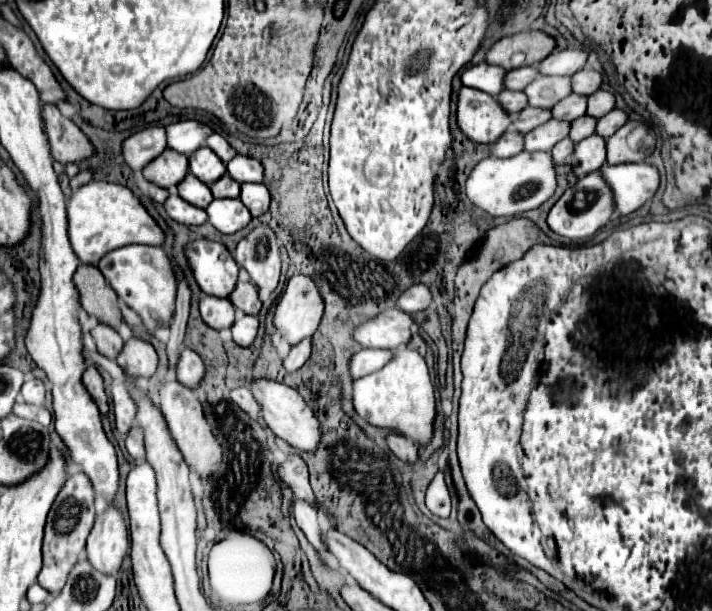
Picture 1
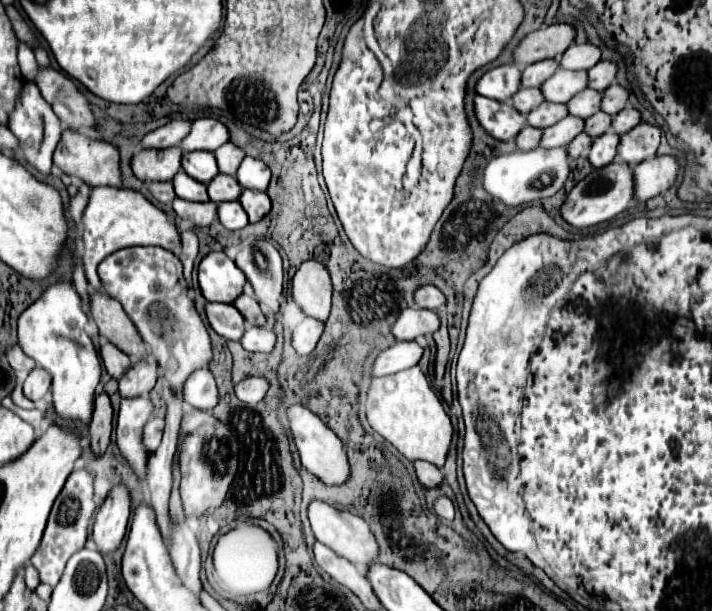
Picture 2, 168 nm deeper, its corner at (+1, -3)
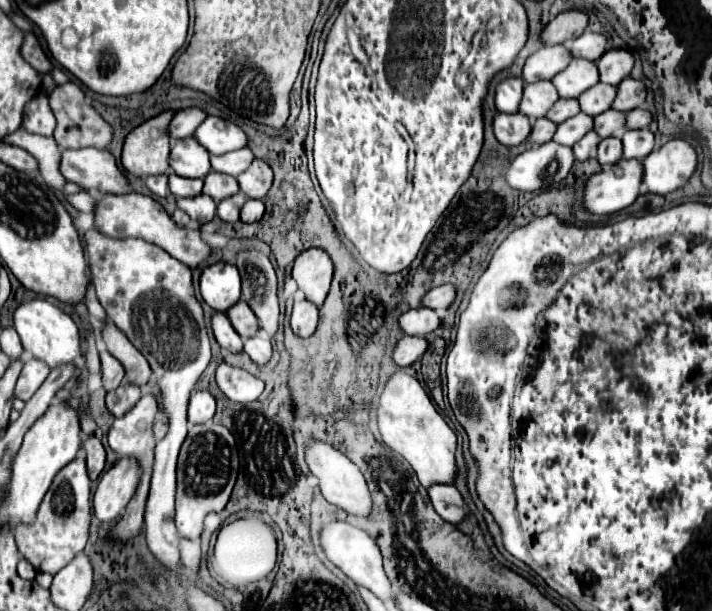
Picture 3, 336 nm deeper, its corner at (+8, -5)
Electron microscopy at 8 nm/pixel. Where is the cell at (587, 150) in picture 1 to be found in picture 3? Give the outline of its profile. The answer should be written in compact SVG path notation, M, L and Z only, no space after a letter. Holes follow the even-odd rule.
M615 137L601 139L599 149L597 149L597 159L601 165L617 163L621 159L621 139L615 139Z

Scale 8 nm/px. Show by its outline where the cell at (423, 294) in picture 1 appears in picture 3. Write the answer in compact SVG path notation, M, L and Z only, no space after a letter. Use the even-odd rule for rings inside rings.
M441 285L431 289L429 293L423 295L421 305L429 309L447 309L455 301L455 289L453 285Z

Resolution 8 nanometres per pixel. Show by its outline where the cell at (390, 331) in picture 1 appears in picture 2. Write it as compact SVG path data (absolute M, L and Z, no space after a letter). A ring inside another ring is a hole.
M404 309L392 327L398 341L412 341L420 335L432 335L440 327L440 317L430 309Z

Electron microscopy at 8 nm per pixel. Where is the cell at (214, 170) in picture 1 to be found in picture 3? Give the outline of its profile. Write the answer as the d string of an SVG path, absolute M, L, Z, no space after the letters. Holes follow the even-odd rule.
M193 137L181 139L173 145L169 163L179 177L187 179L203 179L211 171L207 149L201 149Z

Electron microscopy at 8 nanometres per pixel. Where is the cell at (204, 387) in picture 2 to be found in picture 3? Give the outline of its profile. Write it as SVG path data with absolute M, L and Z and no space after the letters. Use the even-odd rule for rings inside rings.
M193 391L189 399L189 423L207 423L215 415L215 397L209 391Z

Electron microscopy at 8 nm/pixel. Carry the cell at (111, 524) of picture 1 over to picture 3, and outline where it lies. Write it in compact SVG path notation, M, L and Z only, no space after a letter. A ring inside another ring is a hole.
M123 457L101 477L97 485L97 491L93 495L95 517L103 523L117 521L125 511L129 499L133 497L137 481L139 481L137 461L129 461L127 457Z

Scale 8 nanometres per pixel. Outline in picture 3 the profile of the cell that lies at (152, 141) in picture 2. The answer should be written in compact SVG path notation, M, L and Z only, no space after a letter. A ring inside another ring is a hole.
M195 107L175 113L175 117L173 117L171 123L169 123L169 137L171 137L171 141L191 137L191 135L195 133L197 125L201 125L201 121L203 121L205 117L207 117L207 115L205 115L201 109L195 109Z

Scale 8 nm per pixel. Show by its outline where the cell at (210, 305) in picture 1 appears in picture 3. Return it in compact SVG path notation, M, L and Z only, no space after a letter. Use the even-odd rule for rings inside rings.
M221 311L213 313L211 327L213 327L213 335L221 347L225 347L233 353L239 353L243 349L243 341L239 337L239 333L233 329L233 325L225 313L221 313Z

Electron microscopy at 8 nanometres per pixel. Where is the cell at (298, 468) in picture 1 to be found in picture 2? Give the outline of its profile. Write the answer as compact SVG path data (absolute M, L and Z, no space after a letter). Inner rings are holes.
M312 501L308 507L308 517L314 529L314 535L320 543L324 543L326 547L330 547L332 551L336 551L336 555L348 559L350 563L356 563L356 567L360 567L360 571L368 571L368 567L372 563L376 563L376 555L378 555L378 543L376 537L372 535L368 523L364 523L364 519L360 519L358 515L350 513L350 511L340 511L334 509L322 501Z

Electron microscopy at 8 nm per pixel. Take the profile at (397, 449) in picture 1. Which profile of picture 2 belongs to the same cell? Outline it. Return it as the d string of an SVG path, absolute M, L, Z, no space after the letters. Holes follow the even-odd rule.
M416 461L414 467L416 467L420 483L426 489L440 489L440 485L442 485L444 479L442 479L442 473L440 473L438 467L434 467L432 463L426 463L426 461Z

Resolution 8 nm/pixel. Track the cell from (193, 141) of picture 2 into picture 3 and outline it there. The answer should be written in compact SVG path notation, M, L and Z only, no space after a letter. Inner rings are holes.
M207 117L197 127L193 137L197 139L199 145L203 145L213 155L223 155L247 145L245 133L237 125L223 121L219 117Z

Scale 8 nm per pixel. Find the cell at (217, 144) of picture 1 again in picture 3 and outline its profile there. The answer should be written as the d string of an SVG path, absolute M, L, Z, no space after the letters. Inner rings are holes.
M243 147L225 155L211 155L211 169L219 171L219 173L227 173L231 177L237 177L239 173L245 171L245 167L249 167L249 163L253 161L253 153Z

